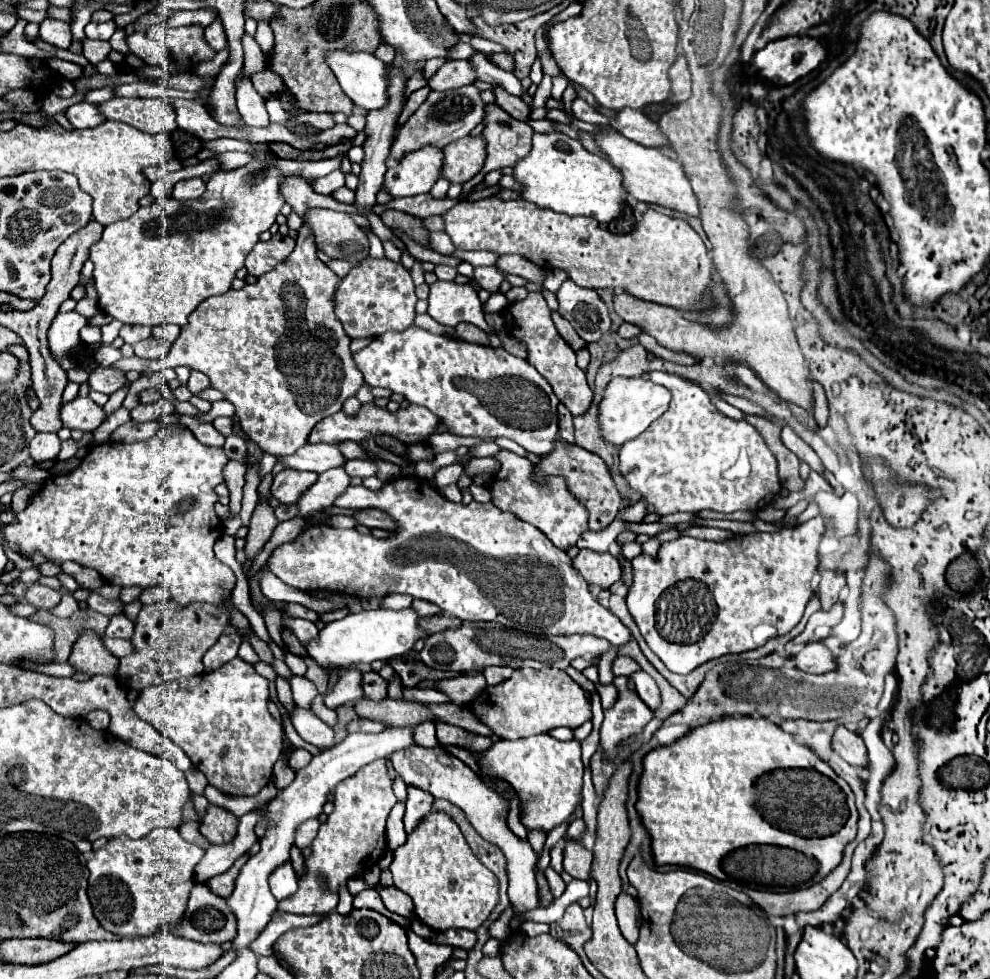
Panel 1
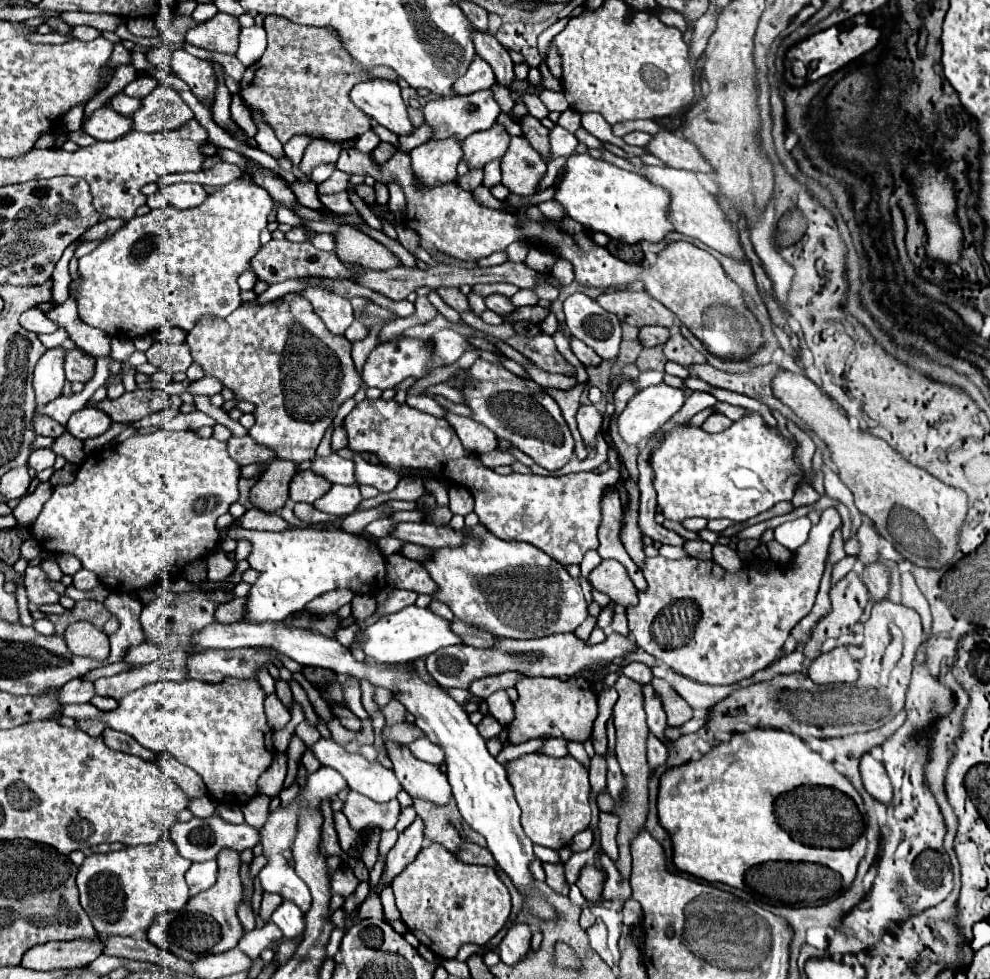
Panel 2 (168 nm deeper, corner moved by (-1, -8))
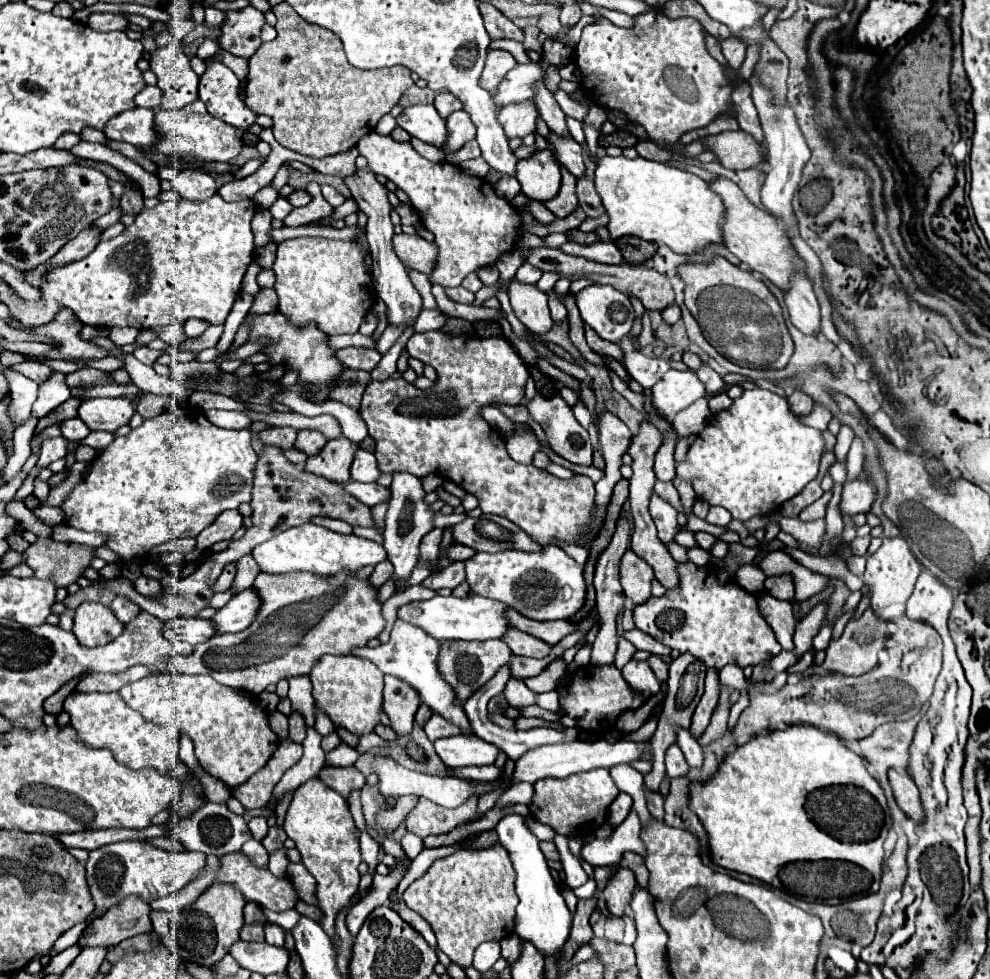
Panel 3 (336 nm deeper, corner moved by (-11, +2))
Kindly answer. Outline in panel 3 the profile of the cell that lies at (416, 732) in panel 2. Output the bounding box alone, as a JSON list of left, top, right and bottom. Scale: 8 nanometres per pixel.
[423,713,463,741]

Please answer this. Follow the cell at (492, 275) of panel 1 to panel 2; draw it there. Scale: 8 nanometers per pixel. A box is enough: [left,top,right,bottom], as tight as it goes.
[485,293,515,315]

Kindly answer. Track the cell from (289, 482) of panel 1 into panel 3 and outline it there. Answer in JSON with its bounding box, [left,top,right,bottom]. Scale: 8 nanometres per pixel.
[305,435,359,483]

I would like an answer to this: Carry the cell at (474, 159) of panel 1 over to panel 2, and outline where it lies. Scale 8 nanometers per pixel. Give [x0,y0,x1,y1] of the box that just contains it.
[461,123,509,169]

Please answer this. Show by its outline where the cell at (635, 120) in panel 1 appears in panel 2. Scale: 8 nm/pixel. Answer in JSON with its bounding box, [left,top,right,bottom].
[643,131,711,173]

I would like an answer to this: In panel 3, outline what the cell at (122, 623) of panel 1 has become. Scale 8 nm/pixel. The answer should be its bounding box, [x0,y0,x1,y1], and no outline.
[111,595,141,623]

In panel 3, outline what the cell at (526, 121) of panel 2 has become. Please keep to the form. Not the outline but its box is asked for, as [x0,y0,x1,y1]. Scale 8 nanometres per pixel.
[549,135,585,177]

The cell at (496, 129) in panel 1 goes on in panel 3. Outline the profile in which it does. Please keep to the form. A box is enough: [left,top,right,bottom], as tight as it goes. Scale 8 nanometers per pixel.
[517,149,561,201]

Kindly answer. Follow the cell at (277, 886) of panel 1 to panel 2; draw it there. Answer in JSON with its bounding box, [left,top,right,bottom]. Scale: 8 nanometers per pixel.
[271,899,305,939]

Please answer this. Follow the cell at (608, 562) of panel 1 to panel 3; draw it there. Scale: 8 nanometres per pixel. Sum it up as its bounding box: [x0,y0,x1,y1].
[621,549,653,605]

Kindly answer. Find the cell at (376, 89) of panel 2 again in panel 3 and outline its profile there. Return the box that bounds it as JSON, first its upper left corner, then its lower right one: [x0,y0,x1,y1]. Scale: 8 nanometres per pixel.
[397,107,447,147]

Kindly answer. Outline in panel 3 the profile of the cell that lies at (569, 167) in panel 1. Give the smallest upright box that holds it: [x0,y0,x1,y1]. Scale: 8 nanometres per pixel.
[595,155,725,255]

